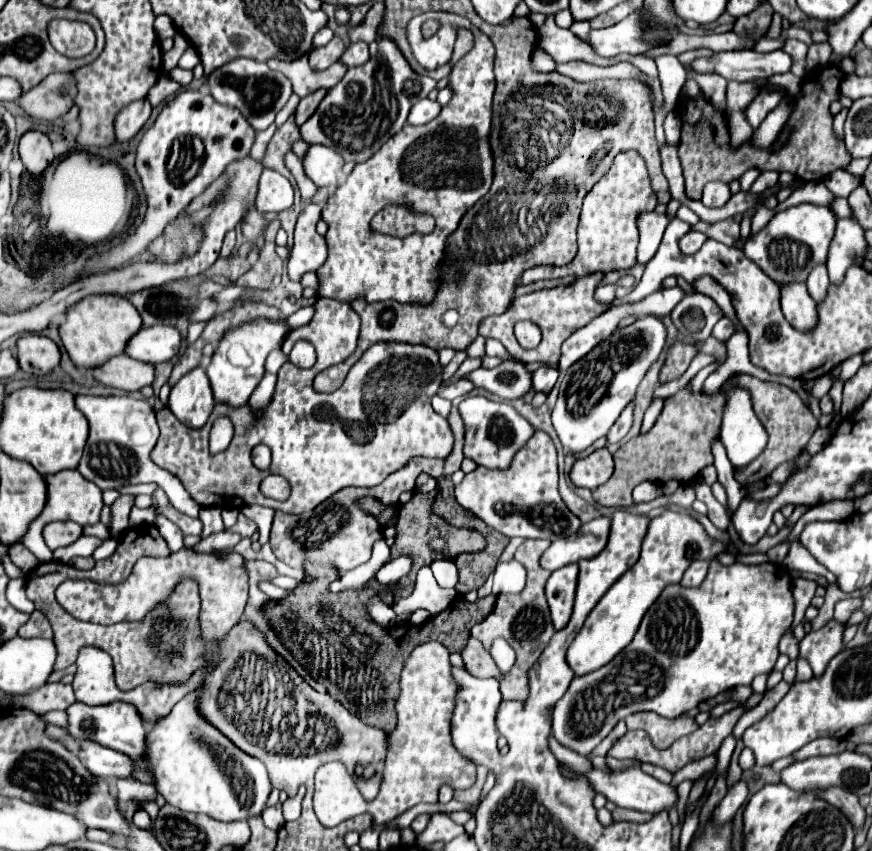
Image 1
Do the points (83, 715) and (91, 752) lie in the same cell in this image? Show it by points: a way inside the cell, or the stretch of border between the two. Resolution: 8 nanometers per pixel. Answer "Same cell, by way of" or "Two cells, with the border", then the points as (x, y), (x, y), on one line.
Two cells, with the border (79, 741), (91, 740), (106, 748), (123, 752), (130, 759)

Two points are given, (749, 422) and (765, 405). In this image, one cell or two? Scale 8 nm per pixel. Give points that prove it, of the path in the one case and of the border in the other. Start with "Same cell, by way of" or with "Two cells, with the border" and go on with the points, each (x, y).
Two cells, with the border (752, 462), (766, 448), (769, 436), (753, 407), (751, 392), (748, 388), (740, 386), (736, 381)

